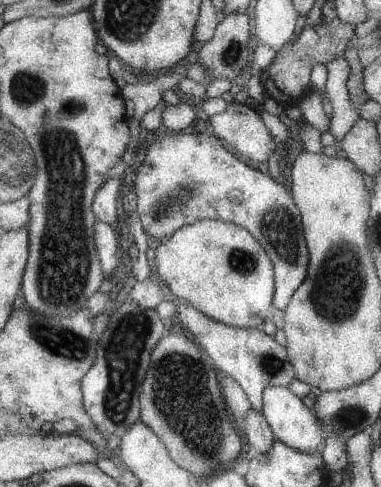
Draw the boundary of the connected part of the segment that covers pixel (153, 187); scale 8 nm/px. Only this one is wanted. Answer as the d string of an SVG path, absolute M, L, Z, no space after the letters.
M175 131L174 133L170 134L168 138L160 138L160 140L156 140L156 142L148 146L146 149L146 154L144 154L144 158L142 158L142 164L138 166L135 175L131 177L131 179L133 182L131 198L136 204L139 222L147 236L152 236L152 238L163 240L170 236L175 230L178 230L180 226L188 226L188 224L192 224L192 222L196 222L196 220L202 220L204 218L218 219L245 228L254 237L254 240L258 242L259 245L262 245L262 248L266 251L267 257L272 263L274 280L274 292L271 302L272 306L278 310L286 308L286 304L288 304L292 293L298 288L298 286L300 286L302 279L306 276L305 272L307 269L308 256L302 232L302 220L300 212L297 206L294 204L291 194L283 188L282 184L277 183L274 180L274 176L262 174L262 172L255 170L252 167L244 164L239 159L236 159L230 152L223 148L220 140L217 137L206 135L204 132L184 134L184 132Z

